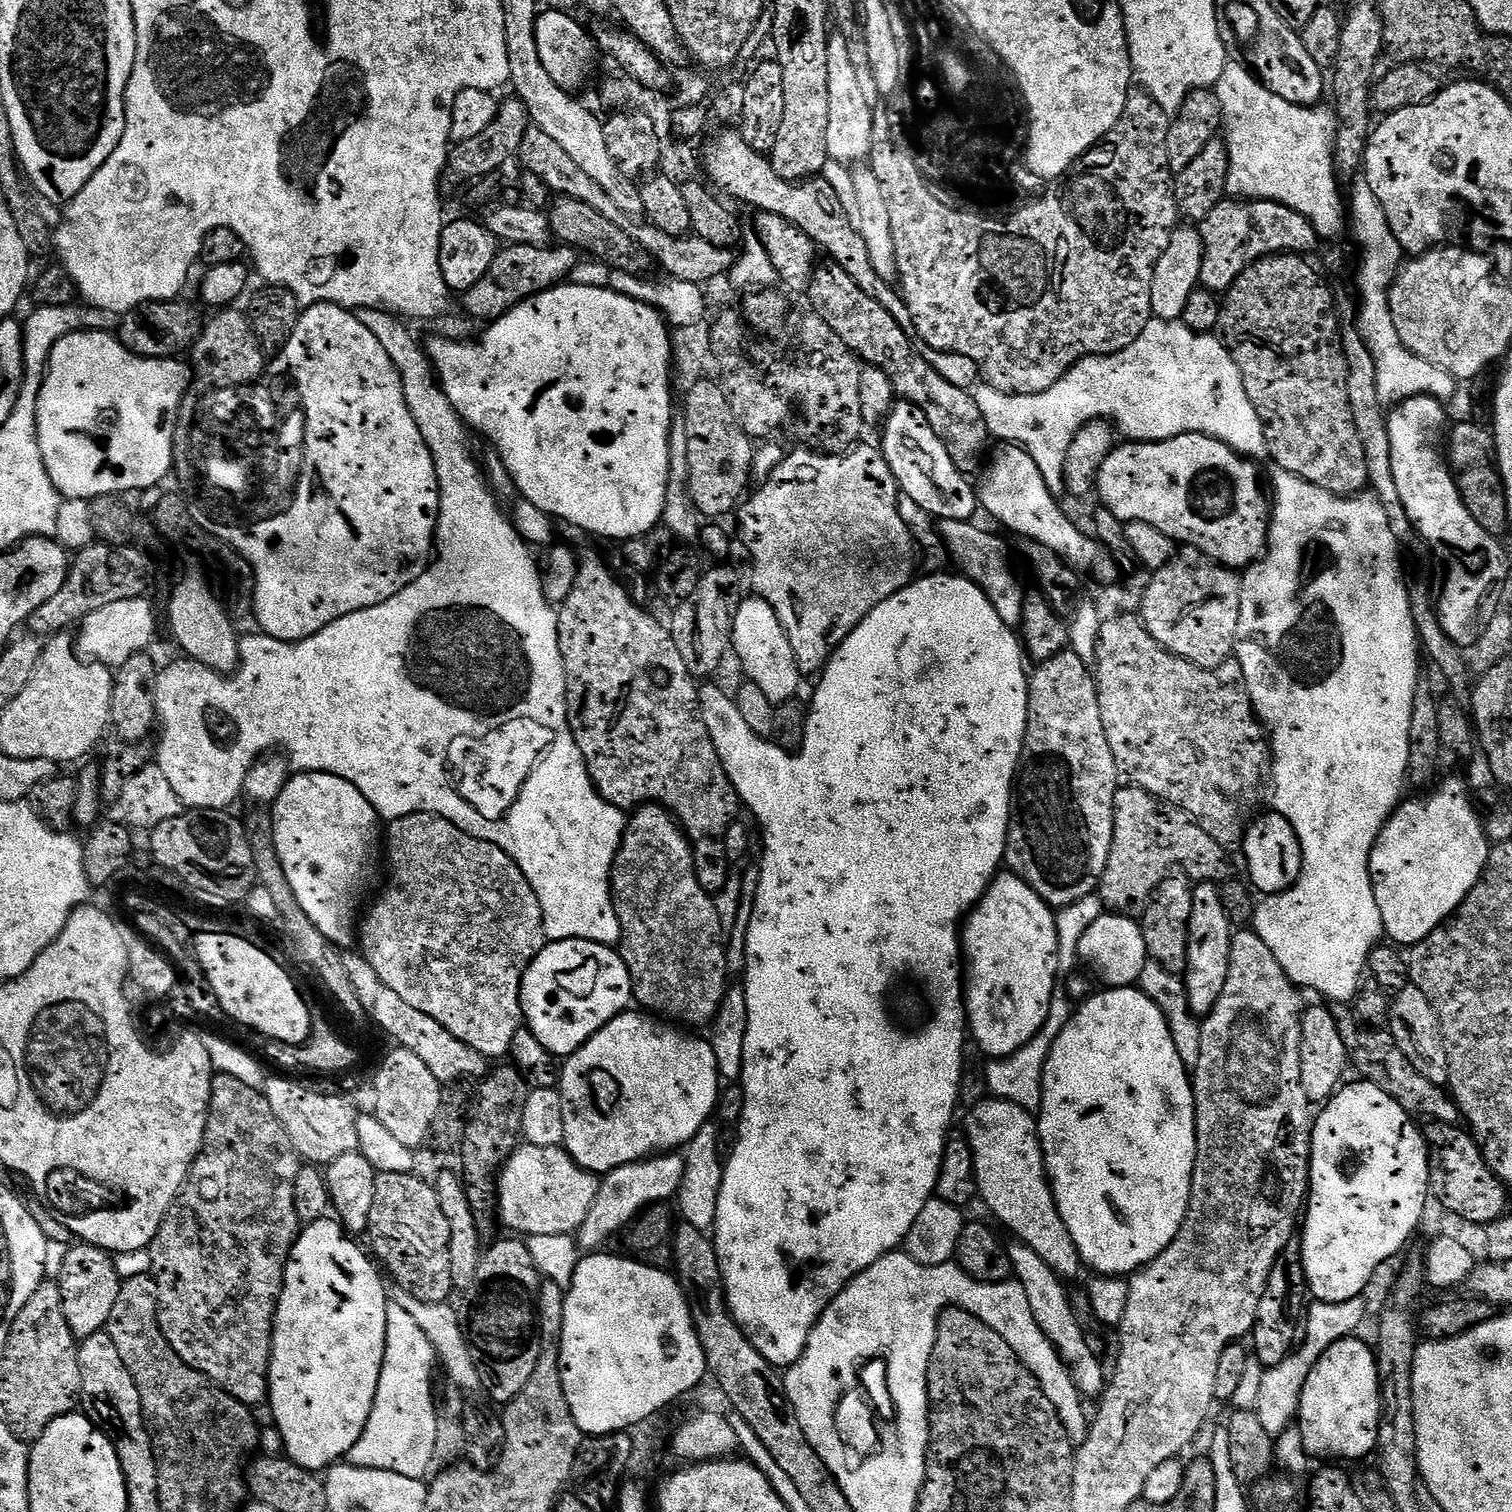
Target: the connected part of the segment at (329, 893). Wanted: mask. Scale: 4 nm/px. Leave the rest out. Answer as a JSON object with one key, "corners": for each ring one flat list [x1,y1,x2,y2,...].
{"corners":[[301,772,289,779,276,803,271,805,274,846,294,897,328,943,340,950,353,947,358,936,360,903,376,880,376,867,382,864,382,821,366,798,346,778,325,772]]}

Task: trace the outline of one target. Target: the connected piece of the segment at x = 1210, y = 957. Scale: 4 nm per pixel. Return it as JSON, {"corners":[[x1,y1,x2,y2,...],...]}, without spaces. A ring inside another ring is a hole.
{"corners":[[1212,882,1197,883,1192,889,1190,906,1188,970,1182,976,1190,998,1190,1010,1197,1018,1209,1016,1222,994,1222,986,1226,986,1233,935,1234,925,1226,914,1226,906,1222,906,1219,887]]}

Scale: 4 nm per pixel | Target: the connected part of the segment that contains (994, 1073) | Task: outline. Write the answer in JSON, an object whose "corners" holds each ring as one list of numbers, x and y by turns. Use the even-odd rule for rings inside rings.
{"corners":[[1058,990,1052,996,1050,1014,1042,1026,1042,1030,1038,1030,1038,1034,1034,1034,1034,1038,1030,1038,1030,1042,1026,1042,1026,1046,1022,1046,1022,1050,1018,1050,1009,1056,993,1059,985,1067,984,1083,987,1091,995,1099,1009,1100,1011,1104,1016,1104,1030,1113,1039,1113,1040,1103,1042,1102,1042,1078,1044,1077,1046,1058,1050,1058,1050,1050,1054,1046,1058,1034,1062,1034,1062,1030,1066,1026,1066,1022,1071,1018,1073,1011,1073,1005,1067,995]]}

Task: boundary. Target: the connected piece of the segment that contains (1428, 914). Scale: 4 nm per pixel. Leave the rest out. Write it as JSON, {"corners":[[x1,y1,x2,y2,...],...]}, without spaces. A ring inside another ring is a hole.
{"corners":[[1448,776,1442,780,1424,794,1429,796,1421,800,1405,799,1397,807,1384,823,1370,854,1370,878,1378,910,1382,910,1384,936,1396,946,1422,942,1439,924,1443,924,1463,902,1466,894,1474,890,1484,867,1488,865,1490,841,1484,833,1484,822,1477,805,1468,801,1467,782,1460,776]]}

